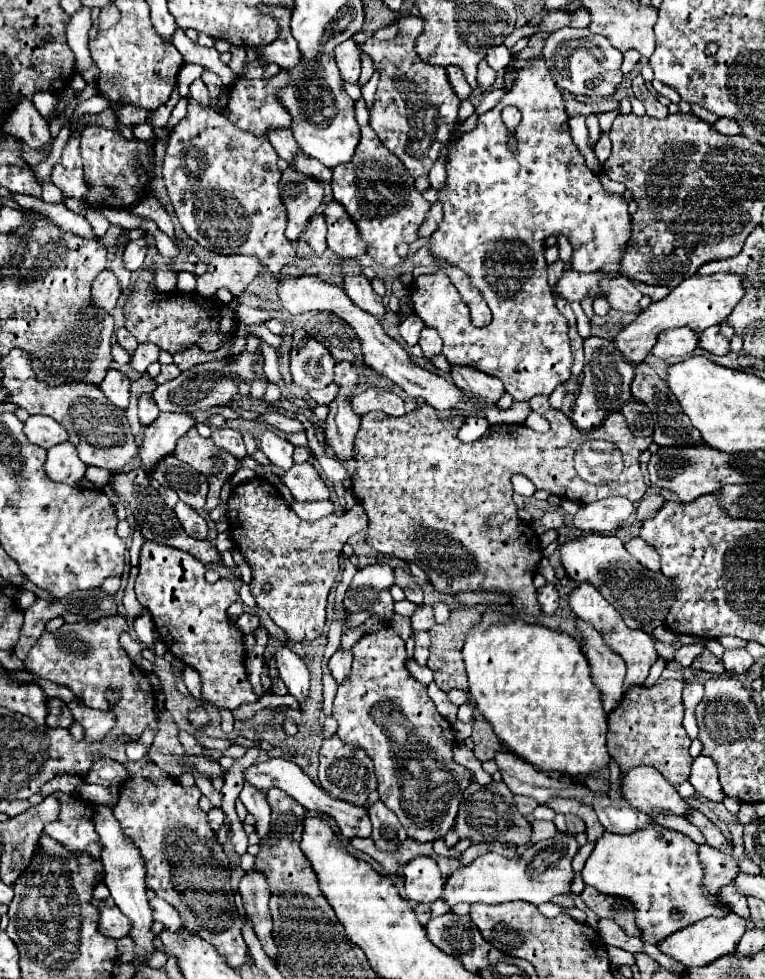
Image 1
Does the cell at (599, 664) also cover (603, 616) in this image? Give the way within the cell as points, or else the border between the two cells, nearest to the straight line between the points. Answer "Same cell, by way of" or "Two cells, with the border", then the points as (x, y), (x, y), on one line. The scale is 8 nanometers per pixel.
Two cells, with the border (578, 618), (579, 620), (590, 622), (602, 634), (609, 648), (614, 650), (624, 660), (627, 669), (624, 681), (625, 690)

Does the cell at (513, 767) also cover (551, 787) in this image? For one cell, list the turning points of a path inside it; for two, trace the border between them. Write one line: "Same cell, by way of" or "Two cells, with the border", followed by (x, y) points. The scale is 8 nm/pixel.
Same cell, by way of (533, 775)

